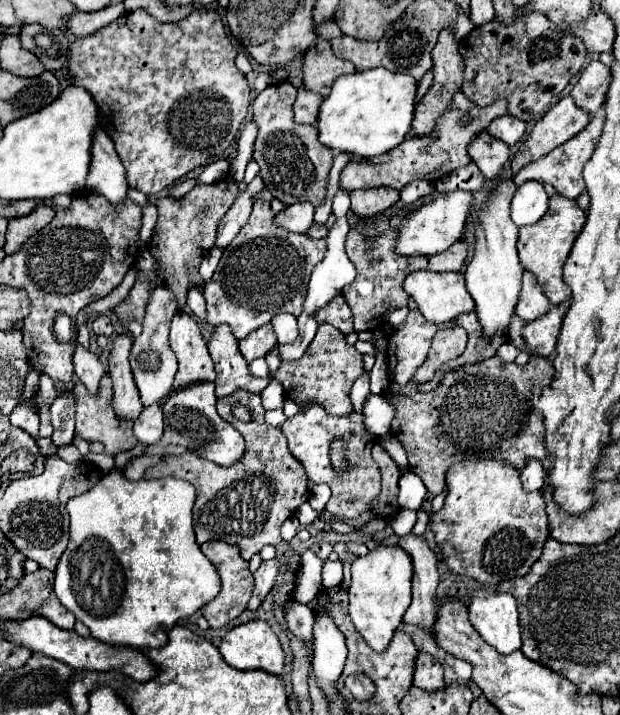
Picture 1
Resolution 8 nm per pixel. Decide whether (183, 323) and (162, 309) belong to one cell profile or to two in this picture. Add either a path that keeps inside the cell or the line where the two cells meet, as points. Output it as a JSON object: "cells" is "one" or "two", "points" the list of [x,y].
{"cells":"two","points":[[171,391],[179,364],[169,343],[169,327],[175,313],[179,309]]}

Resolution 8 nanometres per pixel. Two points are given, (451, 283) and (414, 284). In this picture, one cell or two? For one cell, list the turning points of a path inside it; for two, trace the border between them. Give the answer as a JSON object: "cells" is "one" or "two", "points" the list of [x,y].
{"cells":"one","points":[[436,297]]}

